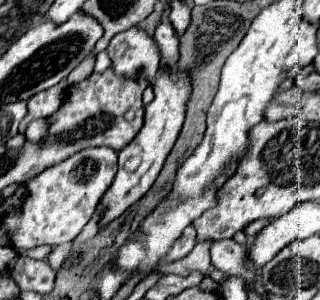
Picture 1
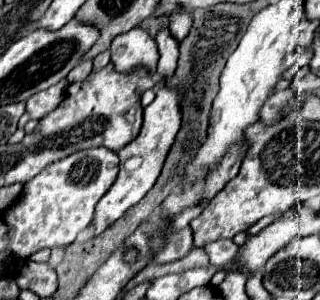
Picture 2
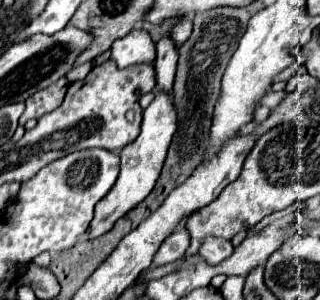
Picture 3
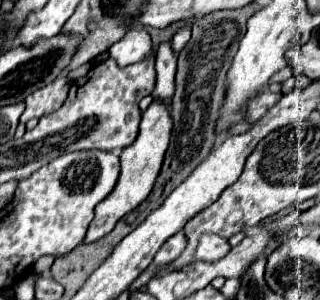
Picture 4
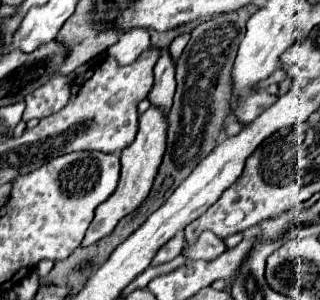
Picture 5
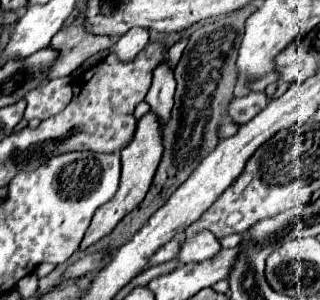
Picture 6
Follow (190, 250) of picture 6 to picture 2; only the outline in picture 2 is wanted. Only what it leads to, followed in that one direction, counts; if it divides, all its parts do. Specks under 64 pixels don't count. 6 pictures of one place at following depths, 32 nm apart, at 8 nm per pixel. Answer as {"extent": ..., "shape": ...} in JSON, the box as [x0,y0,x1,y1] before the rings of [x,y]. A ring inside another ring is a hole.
{"extent":[206,240,240,268],"shape":[[[214,240],[206,244],[206,252],[210,256],[210,264],[216,268],[226,268],[230,262],[236,264],[236,252],[240,246],[236,246],[232,240]]]}

